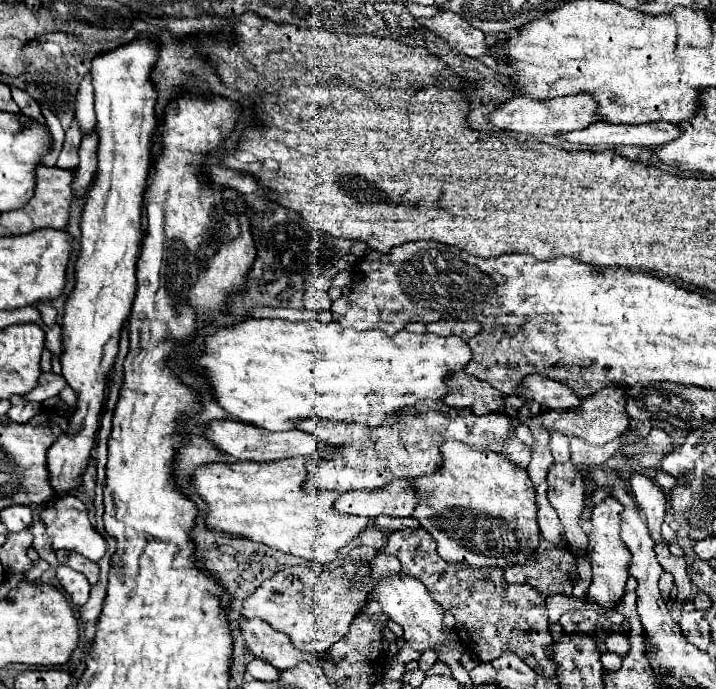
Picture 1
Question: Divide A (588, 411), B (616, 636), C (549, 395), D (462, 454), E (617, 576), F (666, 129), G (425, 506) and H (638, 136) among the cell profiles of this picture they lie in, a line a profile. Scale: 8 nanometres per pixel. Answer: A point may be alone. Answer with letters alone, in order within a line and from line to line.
A
B
C
D G
E
F H

